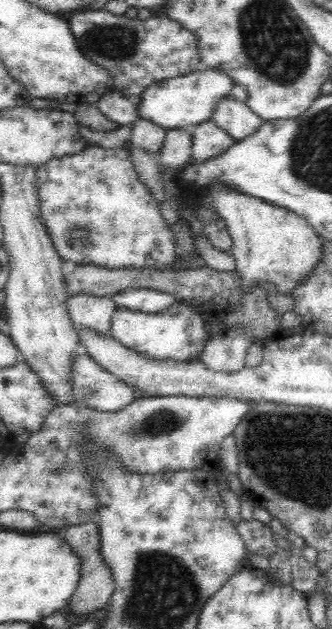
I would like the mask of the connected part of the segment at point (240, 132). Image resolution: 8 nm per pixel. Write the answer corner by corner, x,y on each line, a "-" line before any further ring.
231,96
222,98
216,104
211,119
235,142
254,134
262,121
252,112
247,103
240,102

